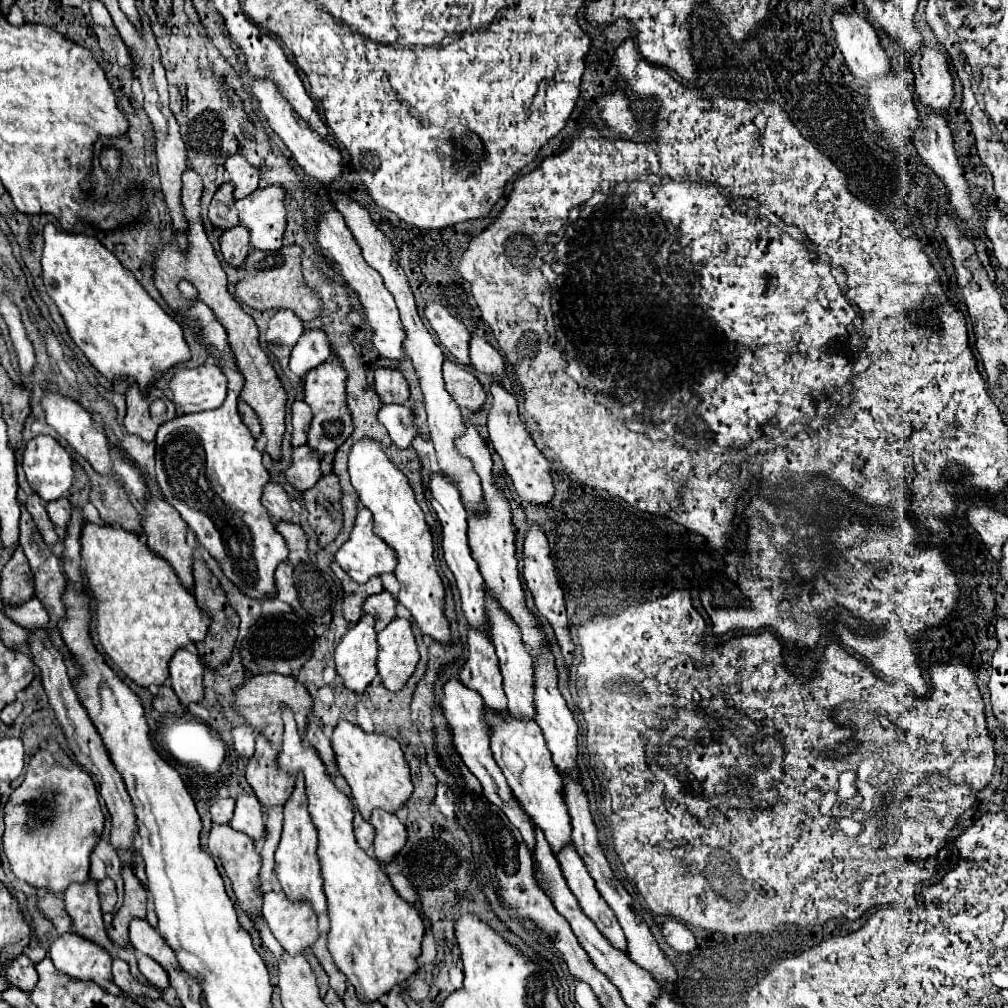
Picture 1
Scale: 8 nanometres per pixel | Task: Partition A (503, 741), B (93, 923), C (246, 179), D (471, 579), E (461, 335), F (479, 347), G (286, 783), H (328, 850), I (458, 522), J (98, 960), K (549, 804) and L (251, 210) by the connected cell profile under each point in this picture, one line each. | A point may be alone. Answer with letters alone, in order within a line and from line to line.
A K
B
C
D I
E
F
G
H
J
L

